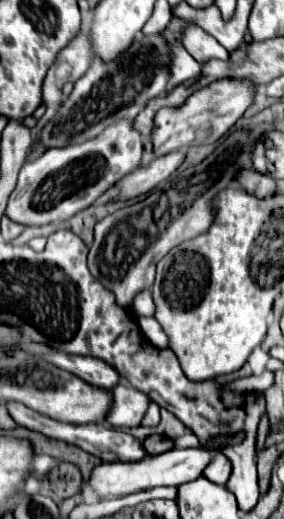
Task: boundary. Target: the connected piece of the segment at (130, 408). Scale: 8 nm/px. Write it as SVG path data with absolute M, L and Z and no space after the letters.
M119 383L119 387L111 389L111 397L113 401L105 415L105 423L111 427L137 427L147 411L149 399L129 383Z

